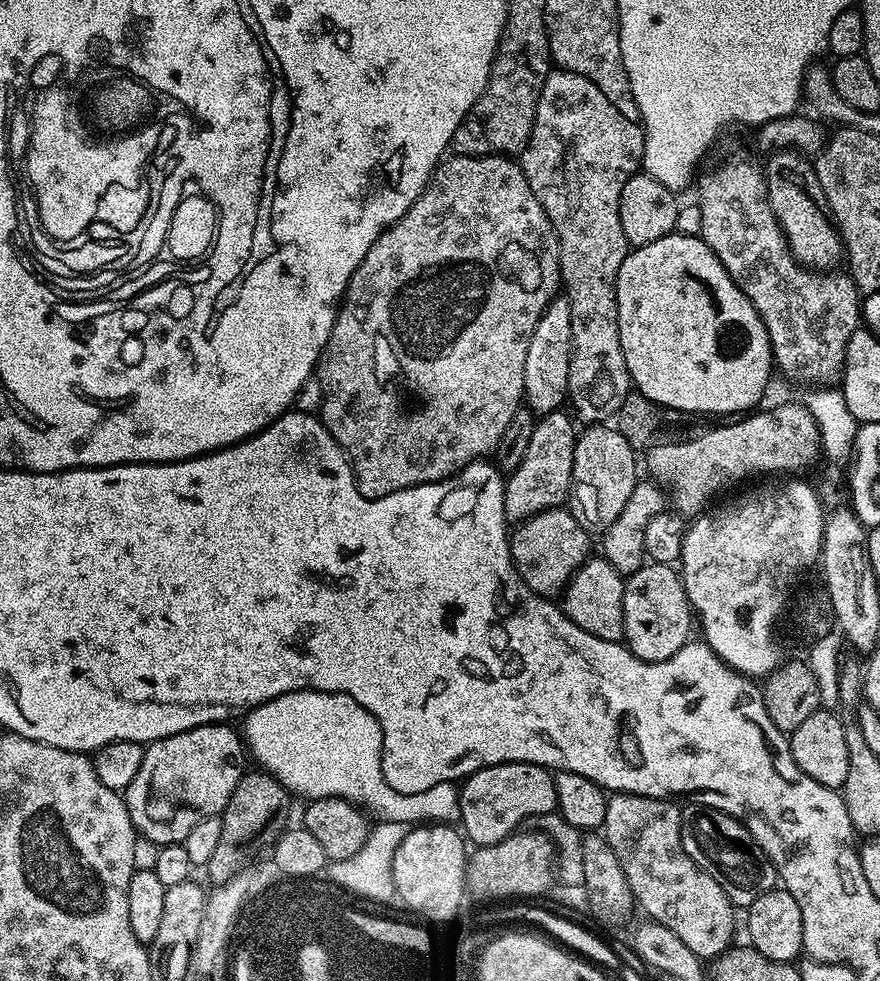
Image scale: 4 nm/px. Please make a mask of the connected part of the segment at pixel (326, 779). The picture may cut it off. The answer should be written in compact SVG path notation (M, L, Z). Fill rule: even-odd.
M297 687L283 692L261 704L255 705L247 713L242 727L242 736L247 751L257 760L257 765L271 772L289 793L308 796L309 801L320 800L323 796L341 796L344 800L367 810L377 812L385 820L400 820L405 826L412 822L456 822L460 818L460 789L451 780L443 780L430 790L418 793L402 793L391 788L382 774L380 753L384 743L384 731L380 724L352 696L345 692L324 692L318 688Z

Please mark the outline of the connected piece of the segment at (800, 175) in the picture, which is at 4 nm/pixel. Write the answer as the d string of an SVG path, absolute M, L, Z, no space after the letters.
M785 150L774 152L767 157L768 165L763 165L764 181L768 187L768 201L772 207L772 213L780 223L780 229L784 231L784 237L788 240L788 249L792 252L799 264L813 270L832 270L842 260L842 241L839 231L834 227L834 221L826 207L824 191L816 177L813 161L803 152Z

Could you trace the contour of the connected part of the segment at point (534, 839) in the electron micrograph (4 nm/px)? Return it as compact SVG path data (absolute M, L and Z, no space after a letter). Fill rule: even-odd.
M517 830L506 838L493 844L486 844L475 849L476 853L466 860L466 888L484 902L504 902L509 892L523 892L527 898L540 898L540 895L554 882L554 843L544 831L523 832Z

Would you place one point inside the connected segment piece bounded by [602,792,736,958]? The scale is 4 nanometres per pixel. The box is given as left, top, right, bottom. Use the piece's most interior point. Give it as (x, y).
(644, 832)

